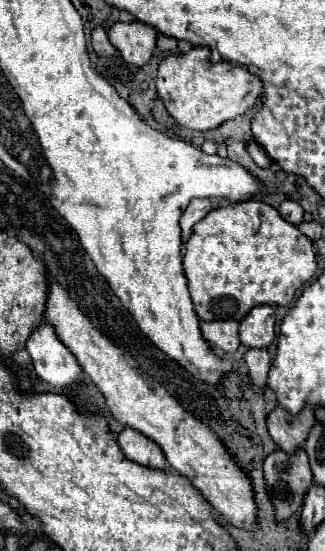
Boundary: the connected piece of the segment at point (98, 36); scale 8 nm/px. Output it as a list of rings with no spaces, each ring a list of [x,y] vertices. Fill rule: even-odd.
[[[97,25],[93,29],[93,37],[91,37],[91,43],[93,43],[93,49],[97,55],[113,55],[115,53],[115,47],[111,45],[105,29],[101,25]]]

